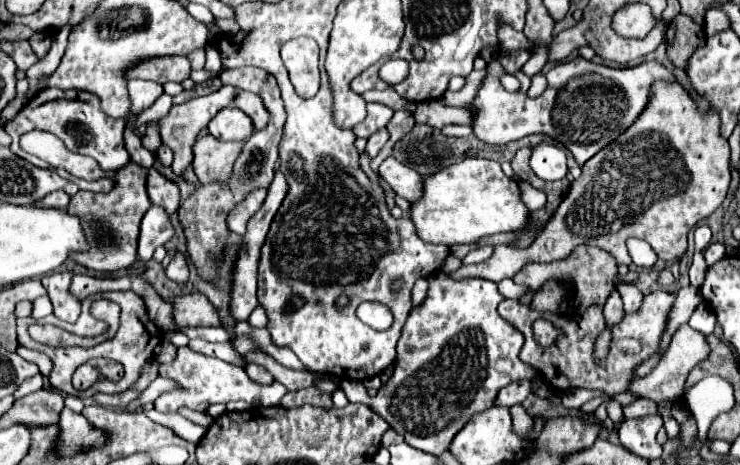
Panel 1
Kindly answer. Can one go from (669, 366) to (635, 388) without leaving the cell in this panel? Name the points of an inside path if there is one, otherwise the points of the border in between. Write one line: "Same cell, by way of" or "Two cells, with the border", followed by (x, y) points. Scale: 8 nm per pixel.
Same cell, by way of (652, 384)

